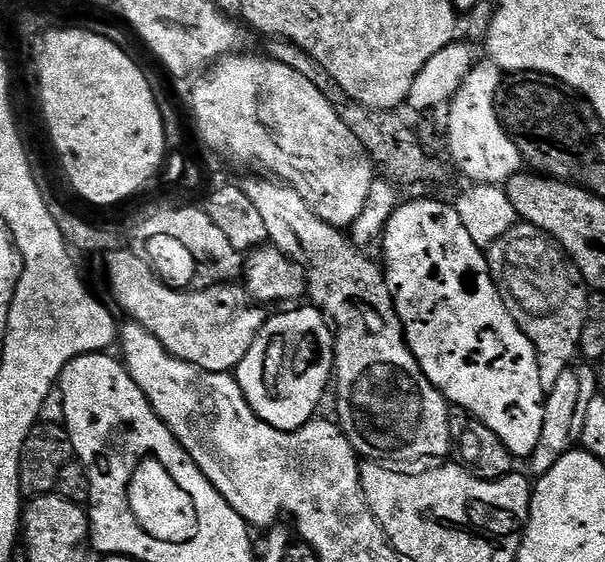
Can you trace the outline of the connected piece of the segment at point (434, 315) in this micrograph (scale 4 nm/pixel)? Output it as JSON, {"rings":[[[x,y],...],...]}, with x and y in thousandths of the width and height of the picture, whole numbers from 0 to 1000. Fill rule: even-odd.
{"rings":[[[684,354],[679,361],[671,363],[666,359],[655,368],[646,390],[641,391],[628,423],[628,434],[631,434],[633,450],[638,452],[638,468],[635,466],[638,504],[645,509],[645,527],[651,530],[651,548],[664,575],[671,614],[694,649],[701,671],[726,699],[737,706],[739,719],[762,728],[769,737],[783,740],[802,760],[813,763],[813,770],[820,770],[820,778],[826,778],[826,785],[843,801],[845,810],[863,820],[874,819],[876,808],[886,799],[886,785],[893,785],[893,763],[899,763],[899,728],[902,726],[899,698],[893,685],[889,630],[879,607],[873,607],[873,600],[866,600],[866,593],[846,571],[846,564],[810,491],[798,441],[790,440],[787,429],[780,429],[780,422],[774,422],[774,407],[767,407],[767,393],[760,393],[755,367],[744,363],[742,368],[740,363],[729,361],[724,354]]]}

